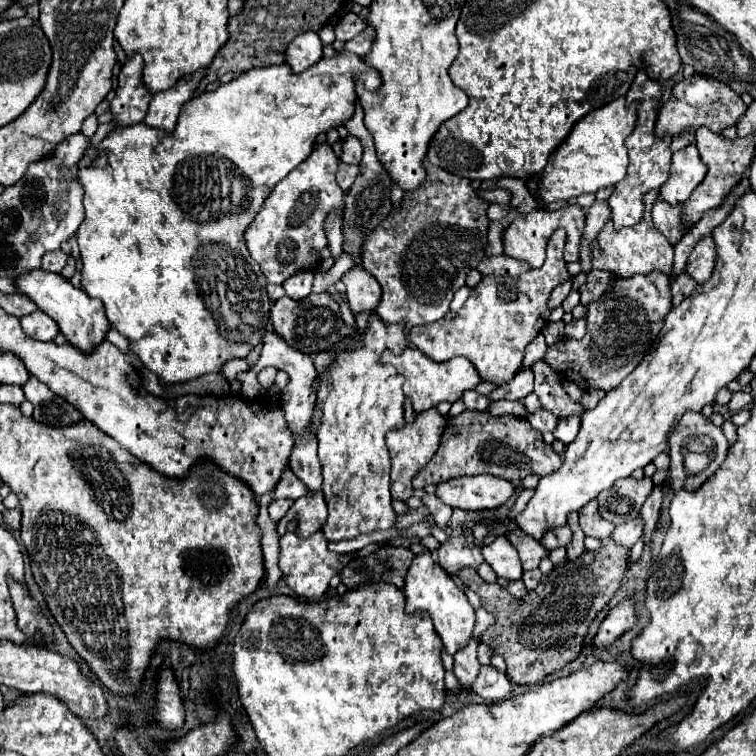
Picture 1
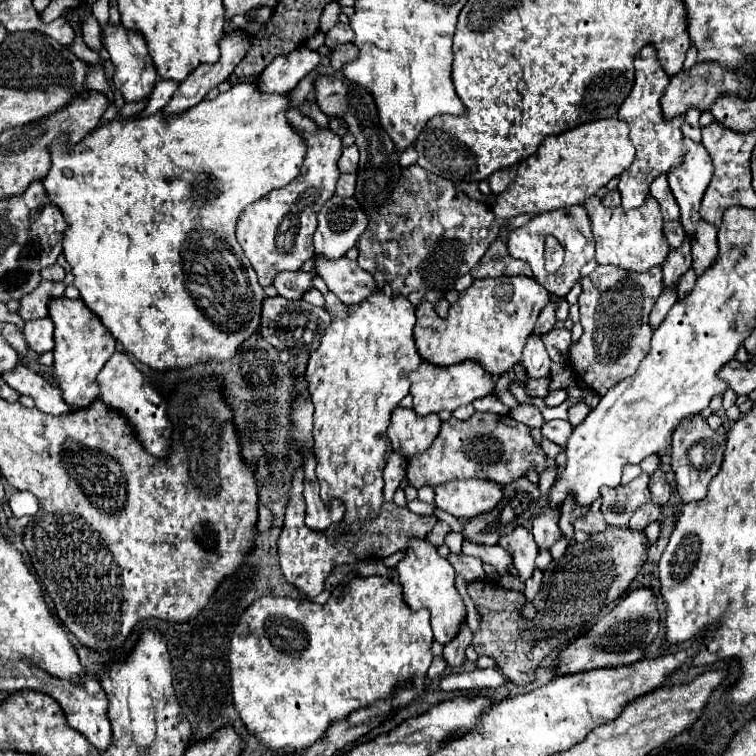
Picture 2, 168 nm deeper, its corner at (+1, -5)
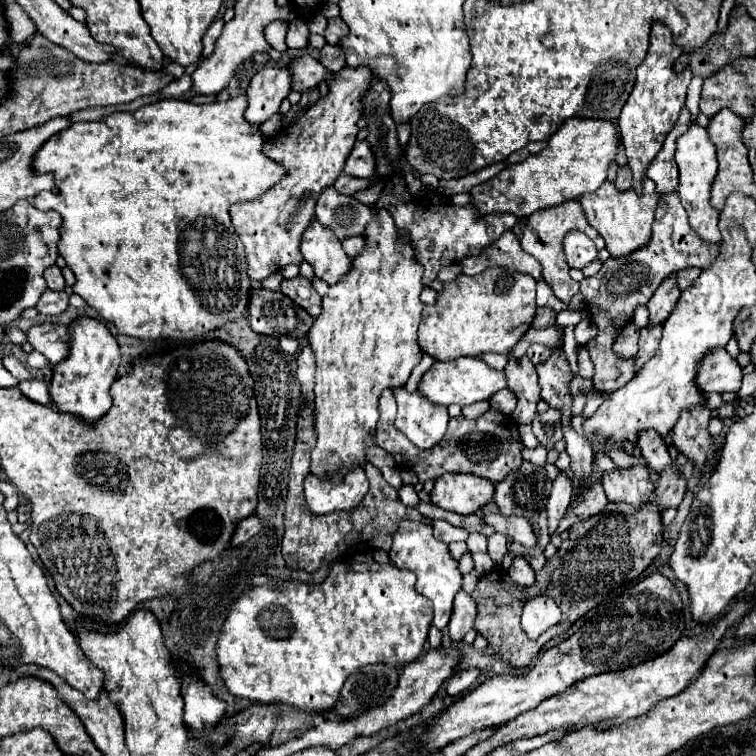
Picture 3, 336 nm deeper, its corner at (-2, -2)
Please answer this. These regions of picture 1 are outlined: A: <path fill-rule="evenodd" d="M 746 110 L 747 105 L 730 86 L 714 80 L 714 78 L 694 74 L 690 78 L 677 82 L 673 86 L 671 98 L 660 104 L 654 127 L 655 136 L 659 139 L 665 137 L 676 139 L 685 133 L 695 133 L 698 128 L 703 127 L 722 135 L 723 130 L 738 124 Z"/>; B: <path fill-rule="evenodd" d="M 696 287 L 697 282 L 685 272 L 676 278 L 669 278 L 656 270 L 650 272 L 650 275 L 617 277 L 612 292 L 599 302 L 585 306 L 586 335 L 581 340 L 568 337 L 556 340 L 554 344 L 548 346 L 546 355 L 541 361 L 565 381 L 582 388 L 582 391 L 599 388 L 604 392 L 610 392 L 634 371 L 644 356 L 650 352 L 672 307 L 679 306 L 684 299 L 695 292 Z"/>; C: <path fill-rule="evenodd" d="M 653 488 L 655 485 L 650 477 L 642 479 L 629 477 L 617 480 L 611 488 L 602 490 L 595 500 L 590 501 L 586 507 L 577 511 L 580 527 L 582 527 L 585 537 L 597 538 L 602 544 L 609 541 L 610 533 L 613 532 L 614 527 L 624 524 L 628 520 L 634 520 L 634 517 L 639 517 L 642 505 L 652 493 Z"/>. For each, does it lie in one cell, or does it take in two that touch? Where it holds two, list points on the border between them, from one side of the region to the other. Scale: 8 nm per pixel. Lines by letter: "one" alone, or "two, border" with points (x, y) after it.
A: one
B: two, border (672, 278), (670, 281), (670, 292), (673, 306)
C: two, border (596, 499), (599, 513), (615, 526)

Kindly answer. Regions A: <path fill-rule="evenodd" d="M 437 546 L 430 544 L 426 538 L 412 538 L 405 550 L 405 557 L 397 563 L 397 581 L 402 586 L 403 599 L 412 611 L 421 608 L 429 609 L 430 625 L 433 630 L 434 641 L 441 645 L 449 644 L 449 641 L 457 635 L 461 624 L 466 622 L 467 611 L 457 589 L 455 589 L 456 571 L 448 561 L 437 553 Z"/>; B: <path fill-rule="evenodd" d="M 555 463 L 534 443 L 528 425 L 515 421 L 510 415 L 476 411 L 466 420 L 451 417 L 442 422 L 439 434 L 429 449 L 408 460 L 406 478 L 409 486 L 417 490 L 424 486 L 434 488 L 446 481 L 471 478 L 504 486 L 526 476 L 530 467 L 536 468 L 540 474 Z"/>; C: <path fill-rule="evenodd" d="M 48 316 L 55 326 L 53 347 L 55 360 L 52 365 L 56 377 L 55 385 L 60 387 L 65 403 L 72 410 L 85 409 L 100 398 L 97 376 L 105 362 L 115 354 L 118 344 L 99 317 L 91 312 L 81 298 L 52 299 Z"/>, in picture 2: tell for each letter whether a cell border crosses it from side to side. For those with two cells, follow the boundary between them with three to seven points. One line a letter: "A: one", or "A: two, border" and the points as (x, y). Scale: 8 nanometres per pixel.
A: one
B: one
C: one

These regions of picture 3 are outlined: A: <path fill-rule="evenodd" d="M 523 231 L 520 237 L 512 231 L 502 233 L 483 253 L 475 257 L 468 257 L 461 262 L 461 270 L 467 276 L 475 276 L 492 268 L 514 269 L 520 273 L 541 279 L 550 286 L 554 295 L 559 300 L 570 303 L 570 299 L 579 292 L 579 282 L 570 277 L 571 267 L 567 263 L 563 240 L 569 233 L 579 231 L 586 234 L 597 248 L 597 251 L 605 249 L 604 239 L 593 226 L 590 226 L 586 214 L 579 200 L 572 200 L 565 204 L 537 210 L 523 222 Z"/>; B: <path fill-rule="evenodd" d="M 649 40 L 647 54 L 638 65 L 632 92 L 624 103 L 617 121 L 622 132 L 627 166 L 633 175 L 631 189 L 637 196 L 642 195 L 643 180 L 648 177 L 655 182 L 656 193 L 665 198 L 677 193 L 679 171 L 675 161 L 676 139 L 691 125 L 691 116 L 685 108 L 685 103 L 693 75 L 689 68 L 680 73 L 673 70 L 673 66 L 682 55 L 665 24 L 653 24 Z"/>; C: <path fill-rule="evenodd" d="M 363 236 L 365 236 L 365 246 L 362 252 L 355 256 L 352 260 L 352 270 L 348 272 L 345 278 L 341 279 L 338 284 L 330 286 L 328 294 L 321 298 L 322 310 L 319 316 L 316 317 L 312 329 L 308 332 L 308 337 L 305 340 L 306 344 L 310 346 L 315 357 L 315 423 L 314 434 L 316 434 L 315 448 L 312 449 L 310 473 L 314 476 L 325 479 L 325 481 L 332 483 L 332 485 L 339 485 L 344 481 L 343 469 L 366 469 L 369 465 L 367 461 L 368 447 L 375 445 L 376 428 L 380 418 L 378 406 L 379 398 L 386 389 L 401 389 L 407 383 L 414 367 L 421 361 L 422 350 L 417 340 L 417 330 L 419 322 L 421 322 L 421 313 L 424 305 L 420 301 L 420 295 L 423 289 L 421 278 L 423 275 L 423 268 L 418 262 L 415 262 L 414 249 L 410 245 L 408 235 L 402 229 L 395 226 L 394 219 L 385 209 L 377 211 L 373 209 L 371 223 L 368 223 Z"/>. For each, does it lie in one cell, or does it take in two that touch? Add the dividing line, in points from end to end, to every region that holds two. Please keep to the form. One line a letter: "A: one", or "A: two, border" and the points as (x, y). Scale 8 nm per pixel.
A: two, border (519, 237), (519, 245), (542, 267), (541, 278)
B: two, border (684, 106), (673, 127), (665, 137), (659, 152), (647, 166), (647, 176)
C: one

